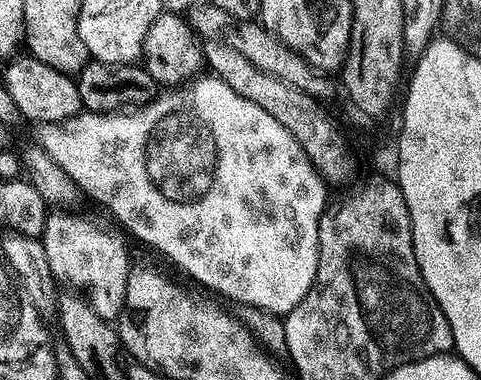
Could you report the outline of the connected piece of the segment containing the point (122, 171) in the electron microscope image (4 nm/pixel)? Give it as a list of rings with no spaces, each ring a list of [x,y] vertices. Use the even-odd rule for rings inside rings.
[[[203,75],[190,87],[175,87],[170,91],[160,92],[147,105],[132,108],[130,111],[118,113],[88,113],[81,111],[76,117],[64,121],[48,121],[40,124],[37,145],[52,157],[54,162],[65,171],[76,183],[83,195],[92,197],[99,205],[104,205],[129,232],[139,240],[163,256],[168,257],[173,264],[184,269],[193,280],[233,301],[240,301],[240,306],[253,309],[266,309],[268,313],[285,315],[293,311],[309,291],[317,273],[317,259],[319,258],[319,220],[323,208],[329,200],[328,186],[313,167],[309,155],[289,135],[269,111],[261,111],[257,103],[249,103],[249,99],[241,99],[229,83],[214,75]]]

